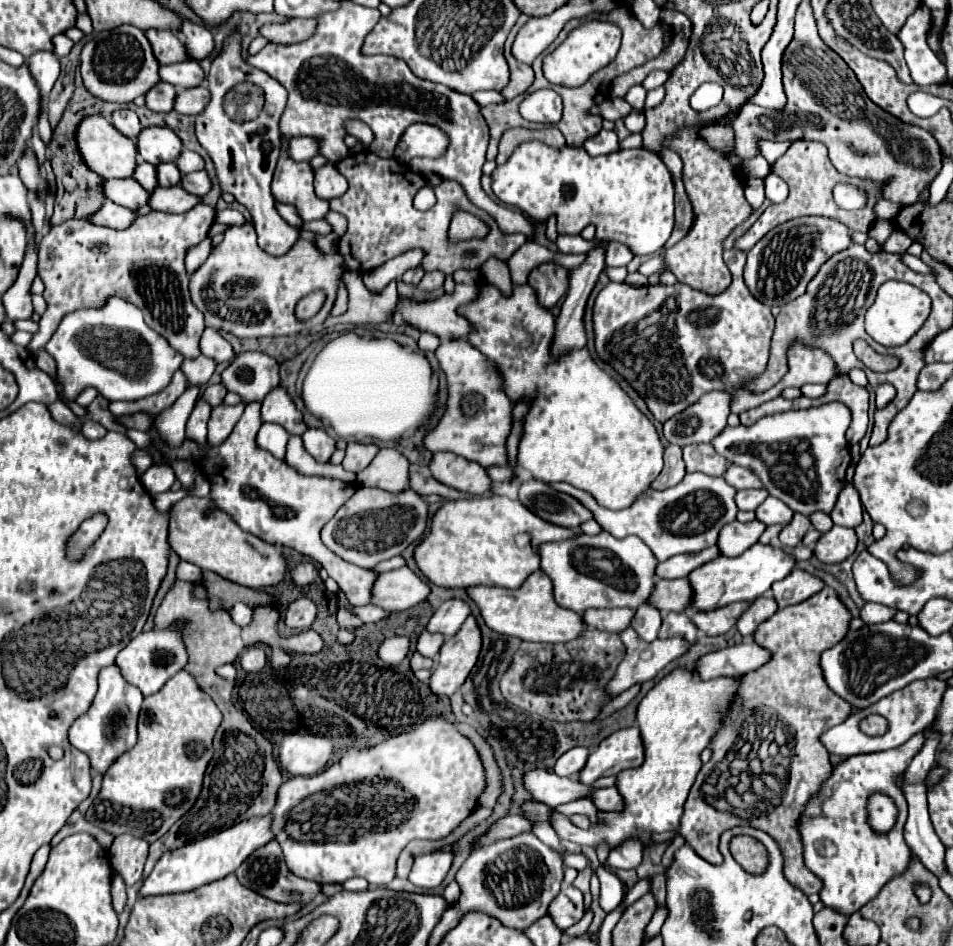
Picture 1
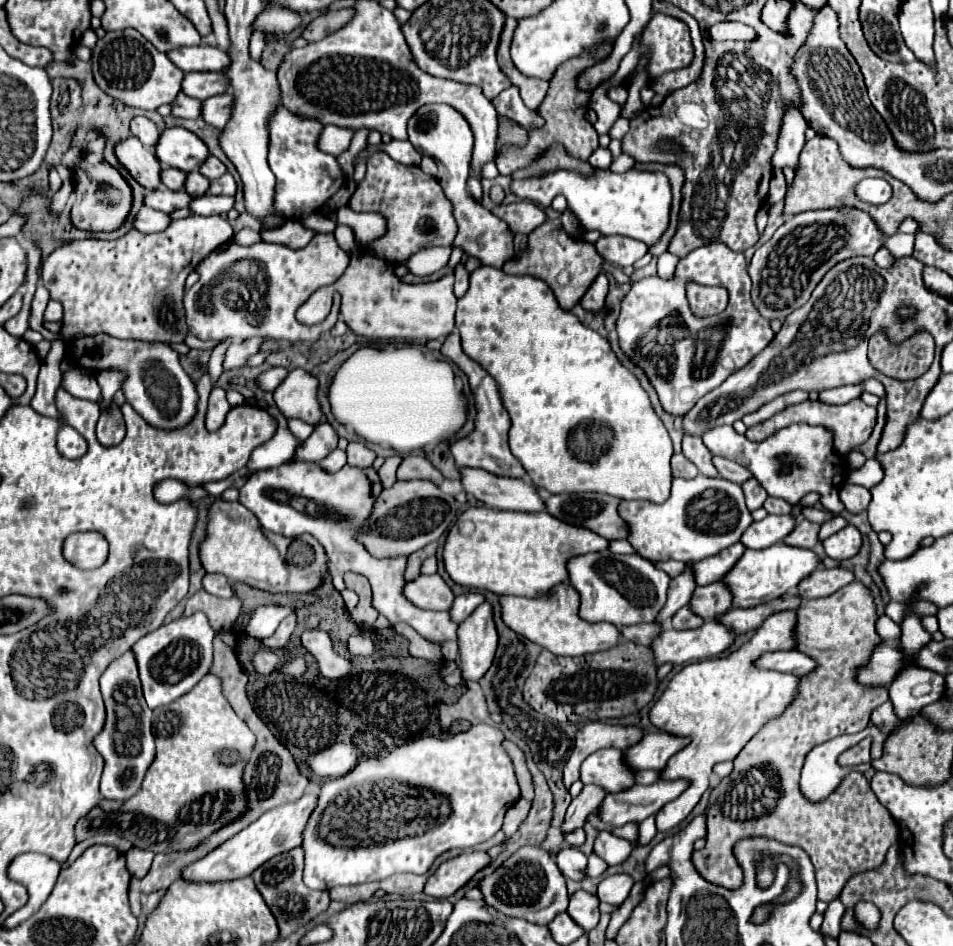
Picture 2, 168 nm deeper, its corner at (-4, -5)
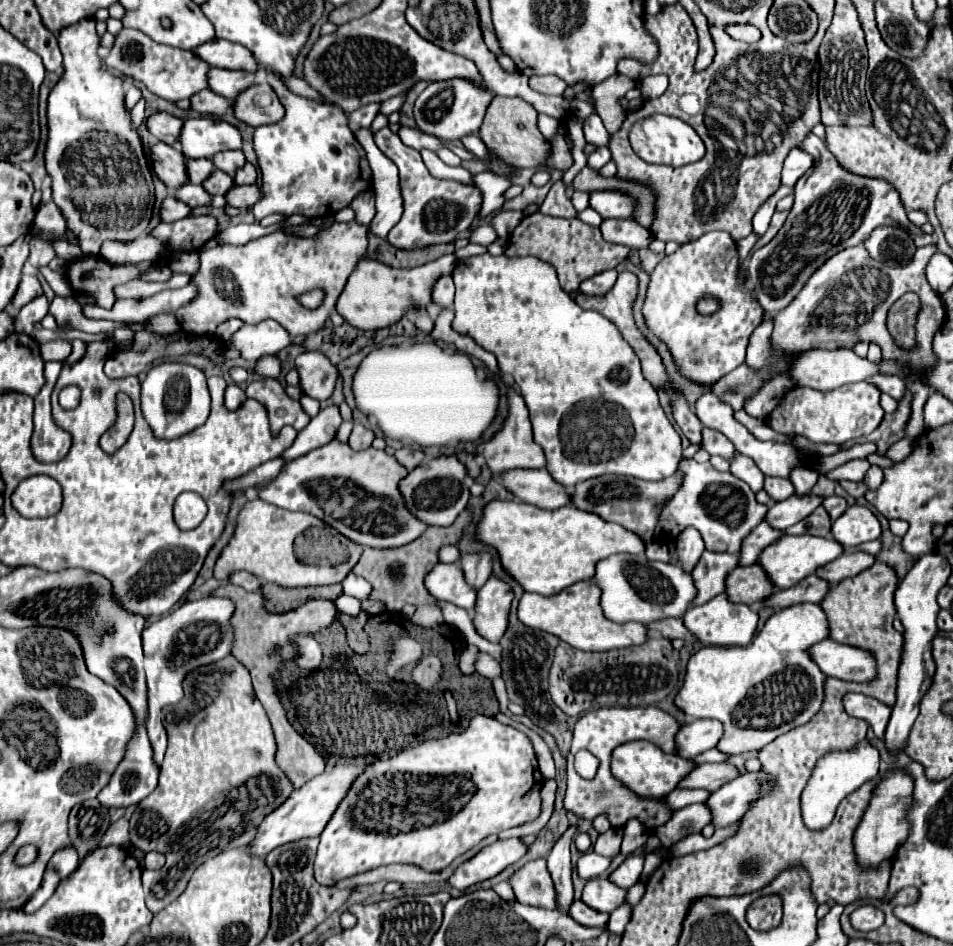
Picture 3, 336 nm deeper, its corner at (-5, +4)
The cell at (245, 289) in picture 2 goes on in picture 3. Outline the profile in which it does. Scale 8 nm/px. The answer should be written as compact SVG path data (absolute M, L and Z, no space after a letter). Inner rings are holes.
M356 220L336 222L332 228L320 230L316 238L302 238L302 236L276 232L242 246L218 246L212 250L204 250L200 252L200 274L192 278L192 284L198 286L200 294L188 306L182 306L176 312L176 318L186 332L198 334L198 336L214 334L216 328L228 318L240 318L244 324L258 324L270 318L270 320L276 320L282 328L286 328L292 336L312 334L324 326L326 310L330 316L330 310L334 308L348 276L354 272L360 258L366 256L366 250L368 250L368 226L362 226ZM310 290L324 292L322 304L314 310L304 308L298 302L298 296Z

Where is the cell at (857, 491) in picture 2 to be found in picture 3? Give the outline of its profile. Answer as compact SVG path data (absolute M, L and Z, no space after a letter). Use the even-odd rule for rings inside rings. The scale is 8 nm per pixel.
M872 464L870 470L868 470L868 474L866 474L866 478L864 478L864 482L868 484L868 488L876 490L880 486L880 482L882 482L882 468L876 466L876 464Z

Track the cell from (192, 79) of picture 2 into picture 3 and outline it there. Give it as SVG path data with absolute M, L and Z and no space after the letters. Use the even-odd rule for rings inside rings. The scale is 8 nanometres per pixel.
M212 68L212 74L208 74L210 88L226 98L236 98L240 92L256 84L256 76L252 72L242 70L224 70L224 68Z

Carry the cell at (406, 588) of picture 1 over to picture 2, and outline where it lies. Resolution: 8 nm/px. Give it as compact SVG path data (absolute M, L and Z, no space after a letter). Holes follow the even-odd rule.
M419 575L413 581L407 581L403 595L419 609L431 611L449 611L453 603L453 591L441 579L441 575Z

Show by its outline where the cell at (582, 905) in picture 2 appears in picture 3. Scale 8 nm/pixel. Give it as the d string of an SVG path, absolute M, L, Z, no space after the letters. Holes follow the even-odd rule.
M598 876L586 882L584 892L582 892L582 902L592 906L594 910L612 912L626 900L626 892L628 890L616 886L606 876Z

